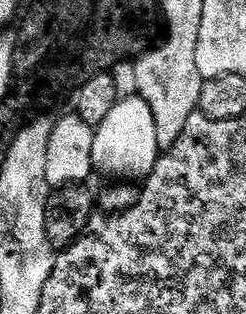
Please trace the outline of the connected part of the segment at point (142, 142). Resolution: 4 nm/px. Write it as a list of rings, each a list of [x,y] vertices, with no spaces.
[[[137,95],[119,96],[118,102],[108,111],[108,115],[104,115],[104,119],[100,119],[98,125],[93,126],[93,130],[92,163],[97,172],[107,173],[110,179],[134,179],[130,177],[144,179],[150,174],[160,150],[156,143],[156,123],[152,123],[152,111],[148,111],[148,103],[144,103],[142,97]]]

